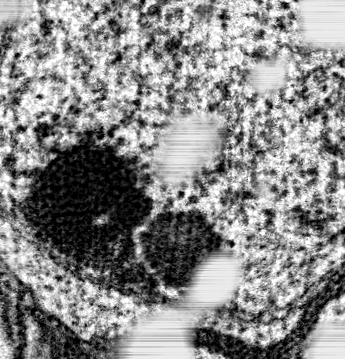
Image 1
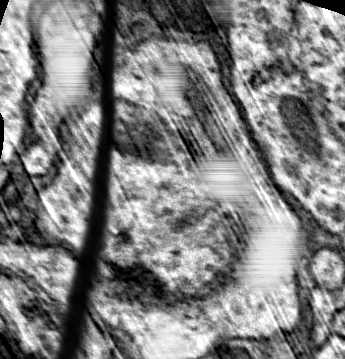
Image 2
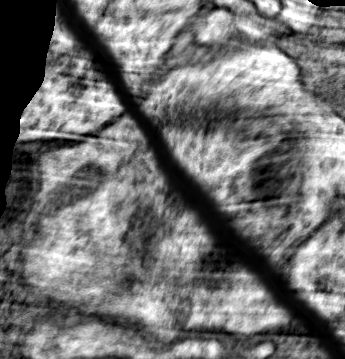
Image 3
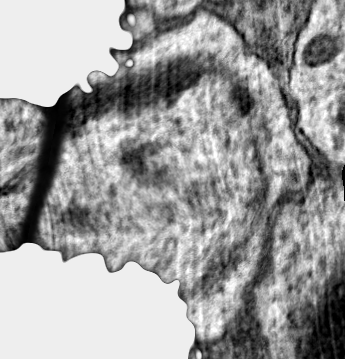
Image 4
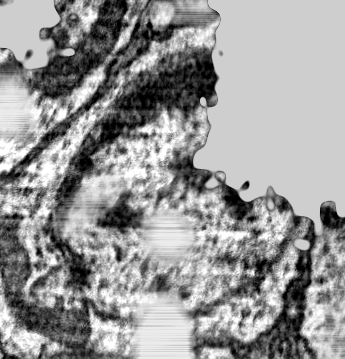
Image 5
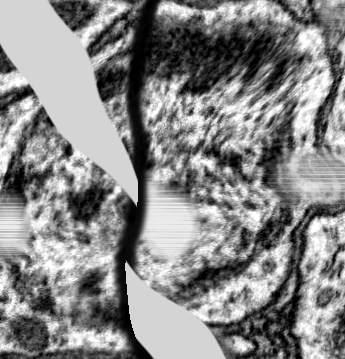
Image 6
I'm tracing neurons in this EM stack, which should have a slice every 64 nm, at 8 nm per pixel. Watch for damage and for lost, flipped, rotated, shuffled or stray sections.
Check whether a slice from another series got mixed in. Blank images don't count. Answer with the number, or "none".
1

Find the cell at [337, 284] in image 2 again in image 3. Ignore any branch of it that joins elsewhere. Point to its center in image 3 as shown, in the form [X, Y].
[220, 26]

